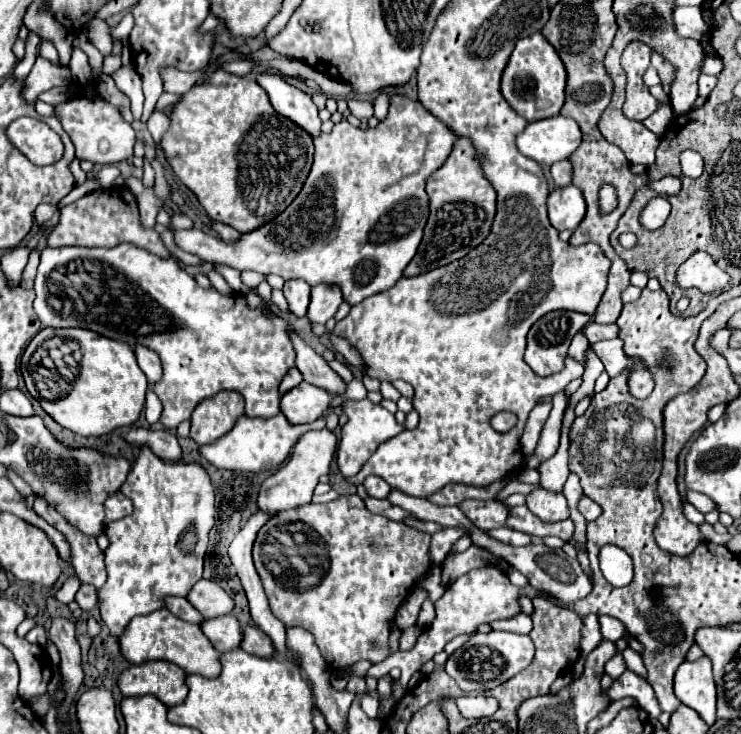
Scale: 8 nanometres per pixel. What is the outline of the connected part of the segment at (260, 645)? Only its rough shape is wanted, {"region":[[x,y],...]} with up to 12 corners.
{"region":[[243,627],[241,649],[257,657],[275,655],[259,627]]}

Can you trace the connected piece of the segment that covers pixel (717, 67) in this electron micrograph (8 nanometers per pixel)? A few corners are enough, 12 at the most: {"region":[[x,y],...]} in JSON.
{"region":[[707,57],[701,65],[701,73],[717,75],[723,69],[719,57]]}

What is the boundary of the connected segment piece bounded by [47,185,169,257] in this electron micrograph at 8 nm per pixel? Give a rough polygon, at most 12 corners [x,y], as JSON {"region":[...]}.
{"region":[[125,185],[61,207],[51,247],[129,241],[169,257]]}

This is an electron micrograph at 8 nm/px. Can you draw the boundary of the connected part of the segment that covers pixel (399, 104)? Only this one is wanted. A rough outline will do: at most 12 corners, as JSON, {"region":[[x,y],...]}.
{"region":[[393,97],[343,119],[277,219],[227,245],[175,245],[239,271],[393,287],[429,215],[453,131]]}

